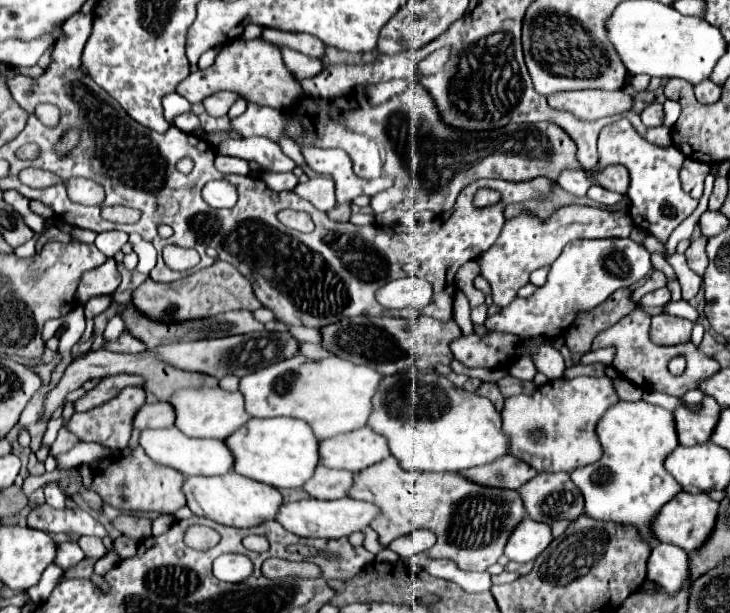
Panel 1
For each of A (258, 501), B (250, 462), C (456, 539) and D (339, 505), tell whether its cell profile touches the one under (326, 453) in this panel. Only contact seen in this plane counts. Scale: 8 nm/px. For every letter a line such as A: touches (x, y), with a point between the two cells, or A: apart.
A: apart
B: touches (318, 452)
C: touches (372, 463)
D: apart

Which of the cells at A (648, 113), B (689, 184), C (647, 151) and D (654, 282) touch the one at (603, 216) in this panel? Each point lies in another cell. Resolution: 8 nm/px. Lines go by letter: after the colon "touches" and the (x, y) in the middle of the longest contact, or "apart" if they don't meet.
A: apart
B: apart
C: touches (631, 218)
D: apart

